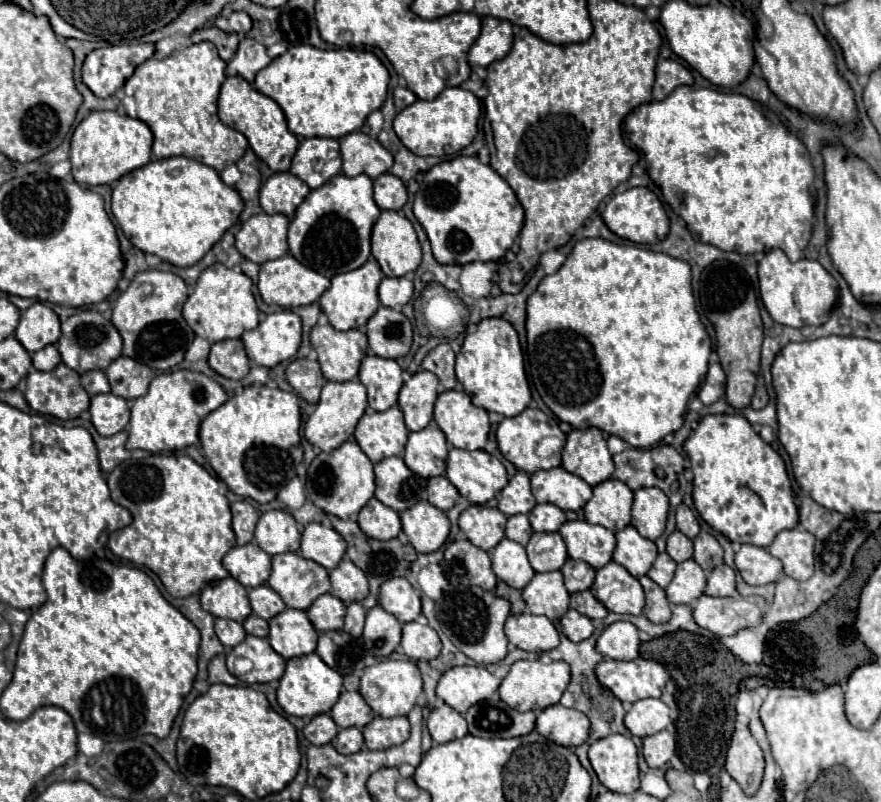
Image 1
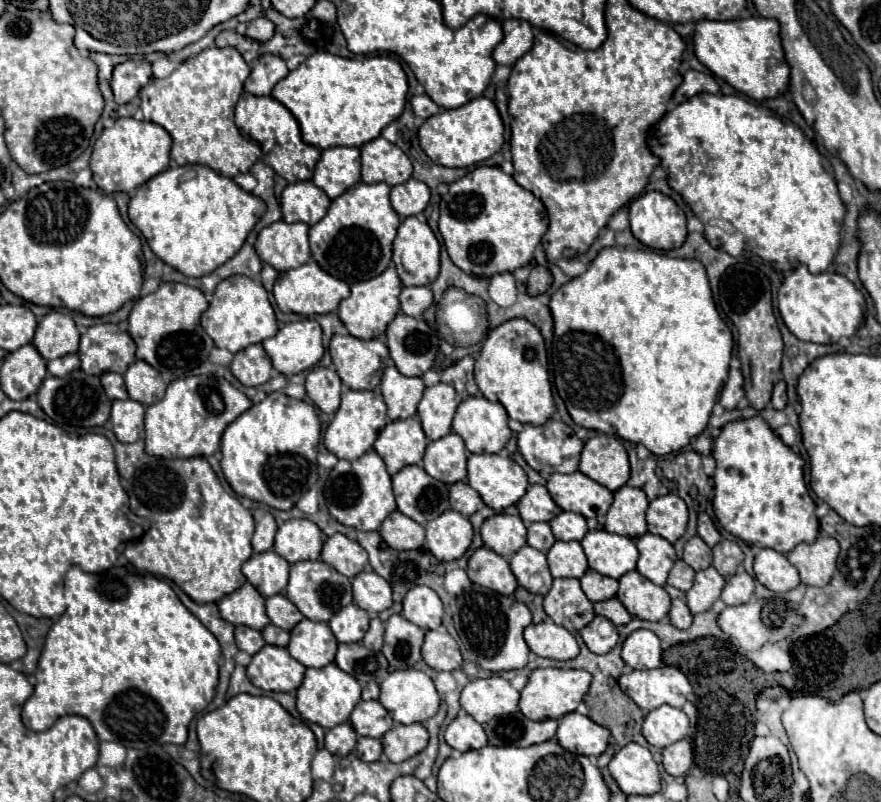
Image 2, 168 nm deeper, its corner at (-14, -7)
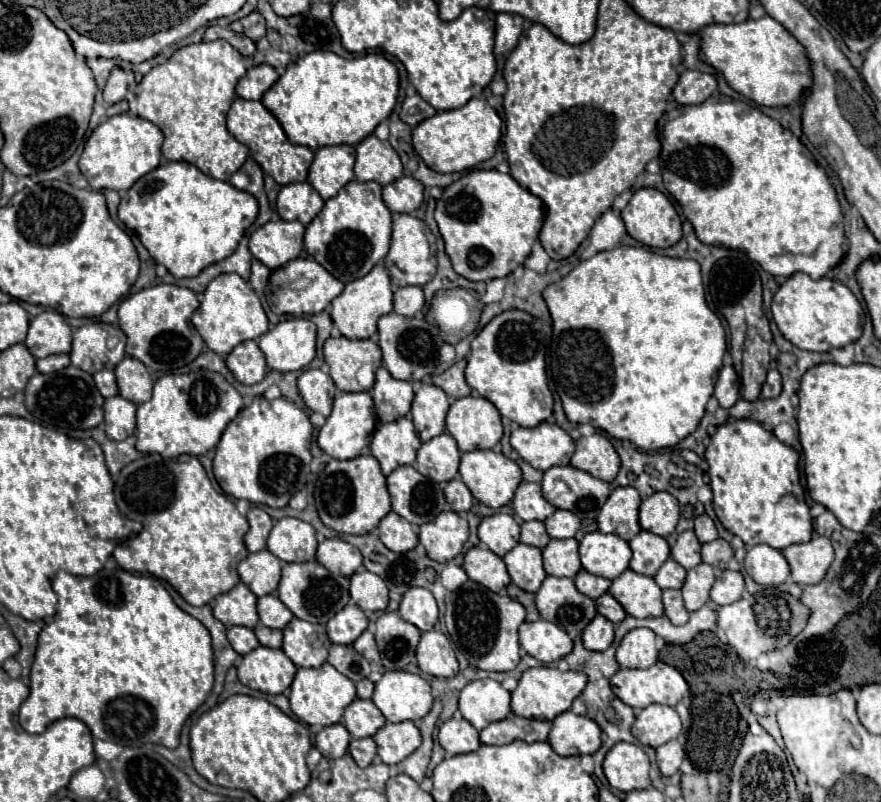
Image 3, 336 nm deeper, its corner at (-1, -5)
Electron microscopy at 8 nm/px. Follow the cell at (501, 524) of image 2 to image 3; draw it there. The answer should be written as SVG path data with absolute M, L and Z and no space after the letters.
M497 512L479 524L479 540L489 546L497 556L505 556L519 544L519 522L511 514Z

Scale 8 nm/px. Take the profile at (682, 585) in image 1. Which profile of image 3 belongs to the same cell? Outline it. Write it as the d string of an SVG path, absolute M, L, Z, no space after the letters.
M699 564L687 572L683 584L683 600L689 612L699 610L709 600L709 590L715 582L715 570L709 564Z

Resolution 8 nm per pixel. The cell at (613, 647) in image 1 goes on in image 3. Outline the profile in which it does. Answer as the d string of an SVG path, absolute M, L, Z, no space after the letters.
M635 628L625 634L617 648L617 662L621 668L649 668L659 660L655 632L649 628Z

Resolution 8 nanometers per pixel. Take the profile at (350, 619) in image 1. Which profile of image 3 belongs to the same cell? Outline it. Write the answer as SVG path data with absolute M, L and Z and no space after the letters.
M365 630L365 632L355 640L353 648L355 648L363 658L367 658L369 662L379 662L379 660L381 660L381 658L379 658L377 644L375 644L375 638L373 638L373 634L371 634L369 630Z

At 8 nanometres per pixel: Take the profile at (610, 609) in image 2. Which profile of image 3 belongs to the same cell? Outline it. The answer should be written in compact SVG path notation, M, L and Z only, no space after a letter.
M603 594L603 596L597 600L597 612L599 612L601 616L605 616L607 620L615 622L615 624L619 624L619 622L627 616L627 612L623 610L623 606L621 606L611 594Z

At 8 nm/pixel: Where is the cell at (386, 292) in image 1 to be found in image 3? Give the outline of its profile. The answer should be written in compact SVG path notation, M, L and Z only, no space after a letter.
M403 286L395 290L395 312L401 316L415 316L425 306L421 286Z

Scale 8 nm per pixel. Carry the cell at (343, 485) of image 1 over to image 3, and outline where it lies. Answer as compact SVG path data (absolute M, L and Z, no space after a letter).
M361 454L353 460L329 460L315 484L315 502L319 518L325 526L355 536L373 532L381 518L391 512L385 476L379 468L379 462L371 454Z

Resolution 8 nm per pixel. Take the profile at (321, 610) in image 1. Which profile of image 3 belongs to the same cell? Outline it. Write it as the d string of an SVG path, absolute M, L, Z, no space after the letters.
M347 604L347 608L337 612L327 622L327 634L333 644L353 644L361 636L361 632L367 630L367 624L369 618L365 616L365 612L355 604Z

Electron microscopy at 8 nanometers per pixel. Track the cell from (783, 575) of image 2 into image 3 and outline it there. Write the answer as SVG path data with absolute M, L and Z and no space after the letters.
M757 544L747 550L745 570L757 584L763 586L779 586L789 578L789 564L783 552L767 544Z

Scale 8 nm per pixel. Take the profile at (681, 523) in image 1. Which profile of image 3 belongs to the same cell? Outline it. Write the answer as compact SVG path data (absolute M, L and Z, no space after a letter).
M703 514L703 516L697 516L697 518L695 518L695 534L697 534L697 538L699 538L699 542L701 542L701 544L705 544L705 542L711 542L711 540L717 540L717 538L719 538L717 528L715 528L715 522L713 522L707 514Z

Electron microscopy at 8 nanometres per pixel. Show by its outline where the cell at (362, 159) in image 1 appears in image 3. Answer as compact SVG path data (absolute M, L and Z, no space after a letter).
M371 134L357 144L355 176L359 182L373 180L385 186L403 176L403 166L397 152L391 148L391 144Z

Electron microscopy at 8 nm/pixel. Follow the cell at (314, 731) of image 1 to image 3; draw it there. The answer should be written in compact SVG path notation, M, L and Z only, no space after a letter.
M339 722L333 726L325 726L317 738L315 738L315 748L327 758L327 760L335 760L341 758L343 754L347 754L351 742L351 734L347 732L347 728Z

